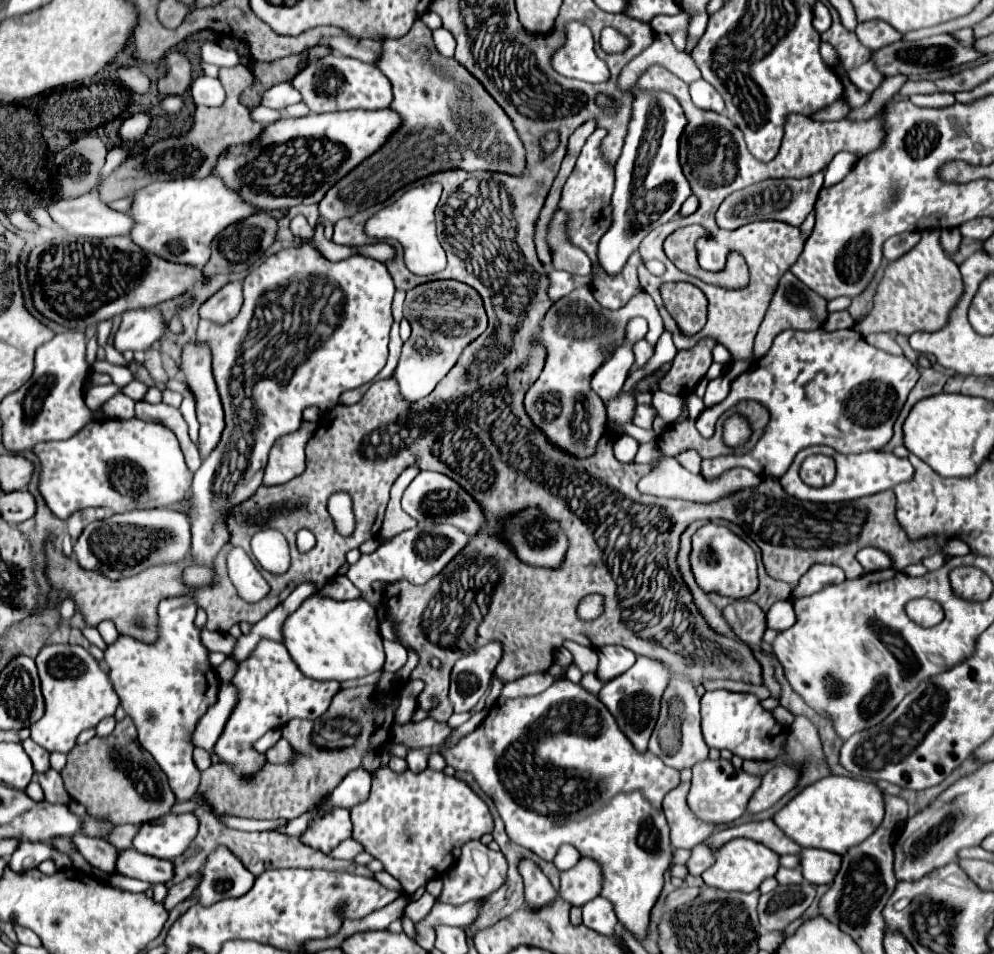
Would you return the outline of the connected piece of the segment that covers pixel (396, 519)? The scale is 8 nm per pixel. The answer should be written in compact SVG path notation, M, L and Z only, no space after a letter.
M407 468L399 478L397 482L393 484L393 488L390 491L390 500L387 505L387 512L385 512L385 520L381 524L381 536L385 538L393 538L397 536L399 532L407 530L407 528L413 528L417 522L403 512L401 508L401 496L405 492L405 488L411 484L411 480L419 474L417 468Z

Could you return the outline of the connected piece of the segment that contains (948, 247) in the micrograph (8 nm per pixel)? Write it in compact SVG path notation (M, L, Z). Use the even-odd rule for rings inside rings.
M947 228L947 230L943 230L943 234L941 234L941 246L943 246L943 250L945 250L949 256L953 256L953 254L959 252L961 240L963 240L963 236L961 236L959 228Z

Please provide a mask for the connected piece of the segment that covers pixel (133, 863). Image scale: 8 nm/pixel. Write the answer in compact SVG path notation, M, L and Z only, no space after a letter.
M131 848L119 852L119 874L149 884L167 884L175 876L175 864L171 860L159 860L139 854L137 850Z

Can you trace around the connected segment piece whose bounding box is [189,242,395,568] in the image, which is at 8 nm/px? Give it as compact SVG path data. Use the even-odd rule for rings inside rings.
M305 242L301 246L285 248L285 250L277 252L277 254L273 254L273 256L269 256L259 268L255 268L253 272L247 274L247 278L243 280L243 296L245 296L243 308L237 314L237 318L233 318L227 326L215 326L213 322L207 322L207 320L199 322L197 340L199 340L199 344L209 346L209 350L211 350L213 376L215 376L217 390L221 394L221 402L223 402L223 408L225 408L225 430L223 430L223 438L221 438L219 446L211 452L211 456L207 456L207 460L203 460L201 468L195 472L195 478L193 478L193 488L191 488L191 498L189 498L193 504L189 506L191 508L189 518L191 518L191 534L193 534L191 560L193 560L195 566L211 568L213 560L217 558L217 554L221 552L221 548L225 544L229 544L229 540L231 540L231 532L229 532L229 526L227 526L229 510L235 508L235 506L239 506L239 504L243 504L245 500L249 500L263 486L263 470L265 470L267 454L269 454L273 442L279 436L283 436L283 434L299 428L299 424L301 424L301 412L307 406L317 406L319 410L327 412L327 410L335 408L335 404L337 404L337 400L339 400L339 396L343 392L355 390L355 388L359 388L363 384L373 382L373 378L381 372L381 368L387 362L389 330L391 330L391 324L393 324L393 316L391 316L393 294L395 294L395 282L393 282L387 266L383 262L367 258L367 256L361 256L361 254L349 256L349 258L339 260L339 262L331 262L315 246L311 246L309 242Z

